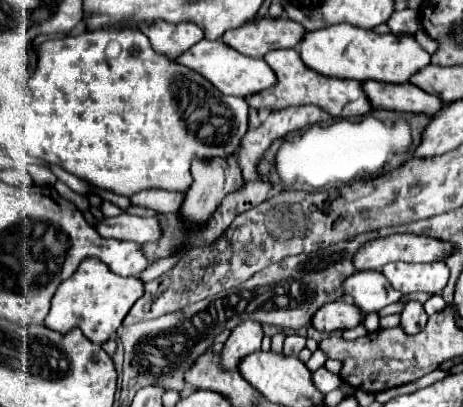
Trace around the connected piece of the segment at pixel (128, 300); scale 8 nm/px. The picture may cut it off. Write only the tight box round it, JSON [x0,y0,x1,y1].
[45,258,143,344]

